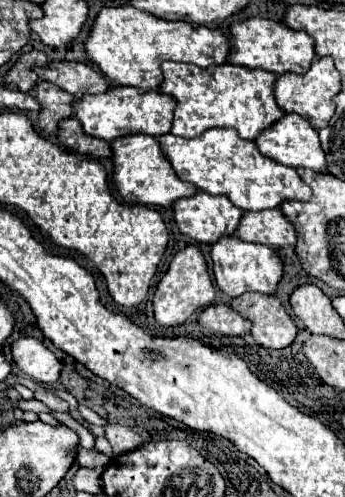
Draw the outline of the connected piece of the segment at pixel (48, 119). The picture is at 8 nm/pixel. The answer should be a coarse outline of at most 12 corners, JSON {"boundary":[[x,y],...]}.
{"boundary":[[41,81],[37,99],[43,107],[39,129],[59,131],[59,121],[73,117],[77,97]]}

